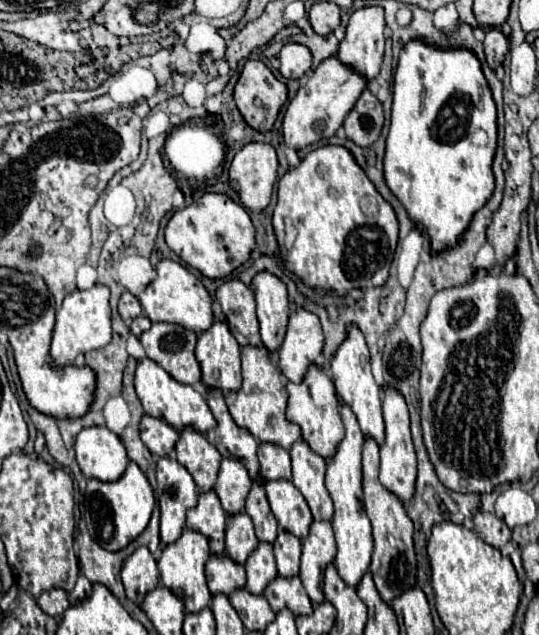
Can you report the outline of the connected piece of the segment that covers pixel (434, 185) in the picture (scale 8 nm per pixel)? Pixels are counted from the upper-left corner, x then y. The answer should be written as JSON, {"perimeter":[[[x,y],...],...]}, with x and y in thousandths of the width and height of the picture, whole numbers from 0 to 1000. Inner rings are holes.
{"perimeter":[[[753,66],[740,85],[731,113],[731,164],[727,192],[716,217],[712,280],[720,296],[750,321],[761,343],[783,359],[798,378],[801,394],[842,387],[865,362],[876,337],[891,331],[917,299],[913,255],[920,243],[920,164],[909,135],[898,123],[887,88],[868,76],[813,76],[794,66]],[[894,205],[905,224],[876,224],[876,214]]]}

